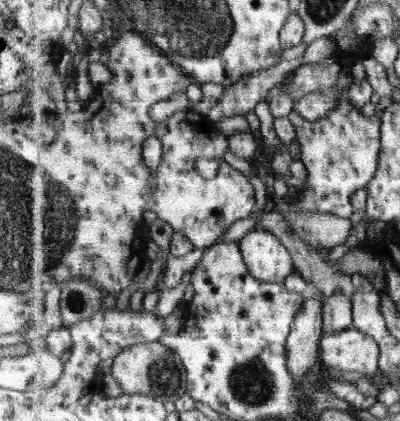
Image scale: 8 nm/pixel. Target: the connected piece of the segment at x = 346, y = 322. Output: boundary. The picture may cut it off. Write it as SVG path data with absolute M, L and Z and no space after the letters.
M336 293L324 298L322 318L325 334L335 334L353 327L353 300L350 295Z

